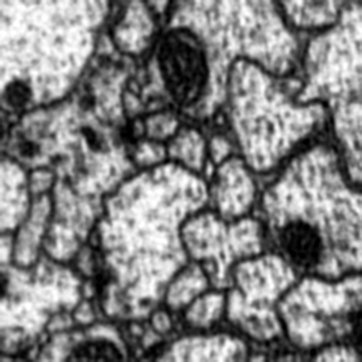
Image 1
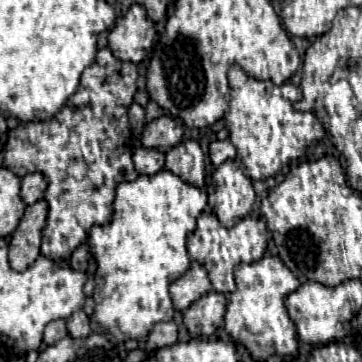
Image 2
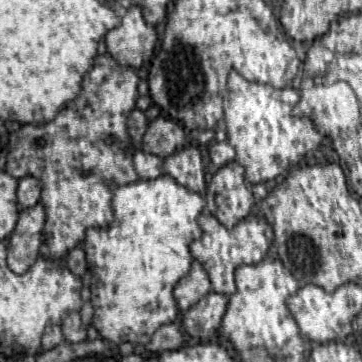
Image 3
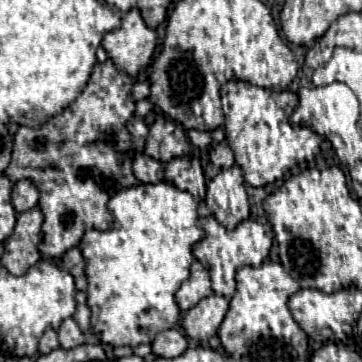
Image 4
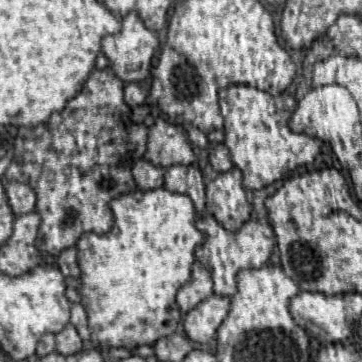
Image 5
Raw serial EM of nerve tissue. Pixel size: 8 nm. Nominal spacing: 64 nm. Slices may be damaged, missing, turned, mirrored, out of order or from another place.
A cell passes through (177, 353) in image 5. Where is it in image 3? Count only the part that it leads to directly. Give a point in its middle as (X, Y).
(168, 337)

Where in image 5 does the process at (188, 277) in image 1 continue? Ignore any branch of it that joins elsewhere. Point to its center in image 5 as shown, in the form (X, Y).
(200, 287)

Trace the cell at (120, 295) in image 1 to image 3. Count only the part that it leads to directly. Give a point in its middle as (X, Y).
(135, 262)

